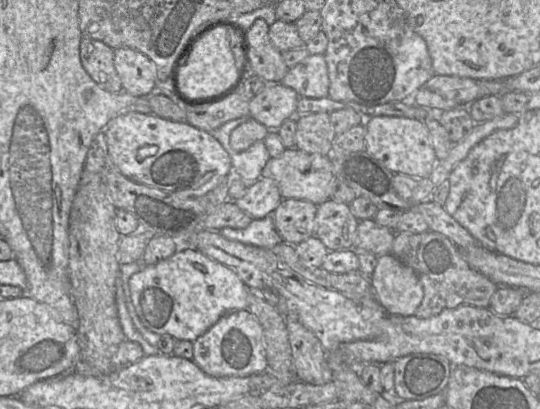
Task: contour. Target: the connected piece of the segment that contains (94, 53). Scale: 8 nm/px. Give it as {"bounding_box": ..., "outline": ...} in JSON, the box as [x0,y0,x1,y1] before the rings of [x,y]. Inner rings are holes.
{"bounding_box":[80,37,123,93],"outline":[[[83,37],[80,43],[83,68],[102,89],[111,93],[123,92],[121,80],[114,67],[114,50],[104,42]]]}

